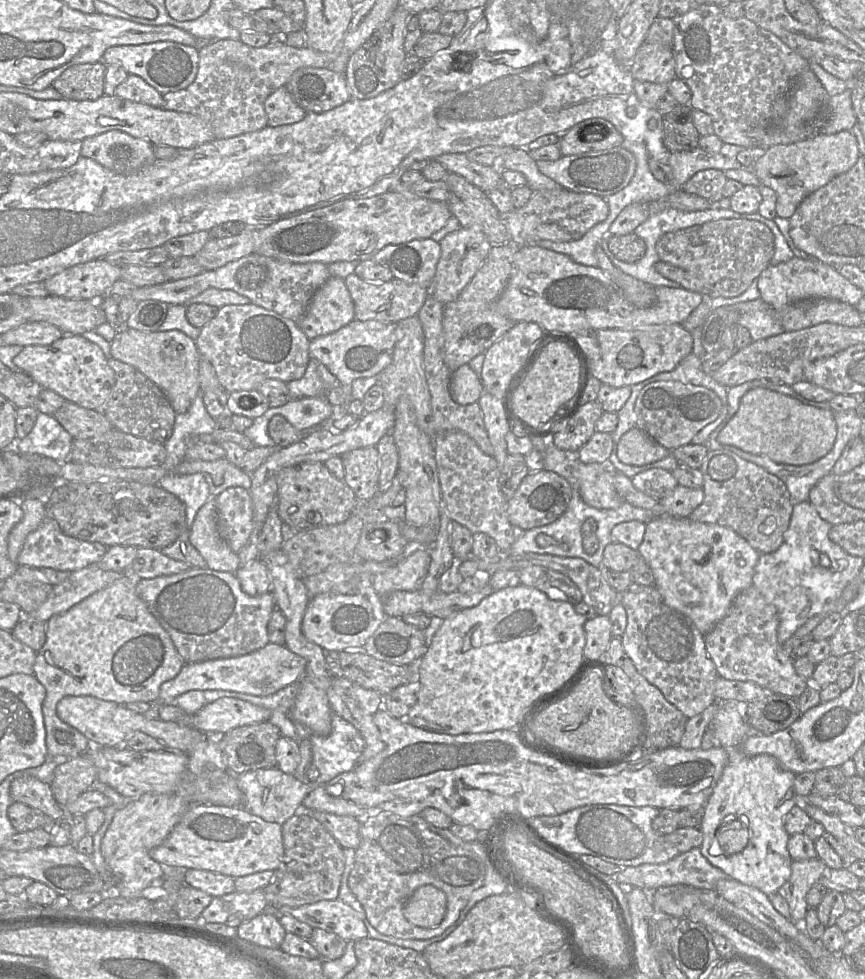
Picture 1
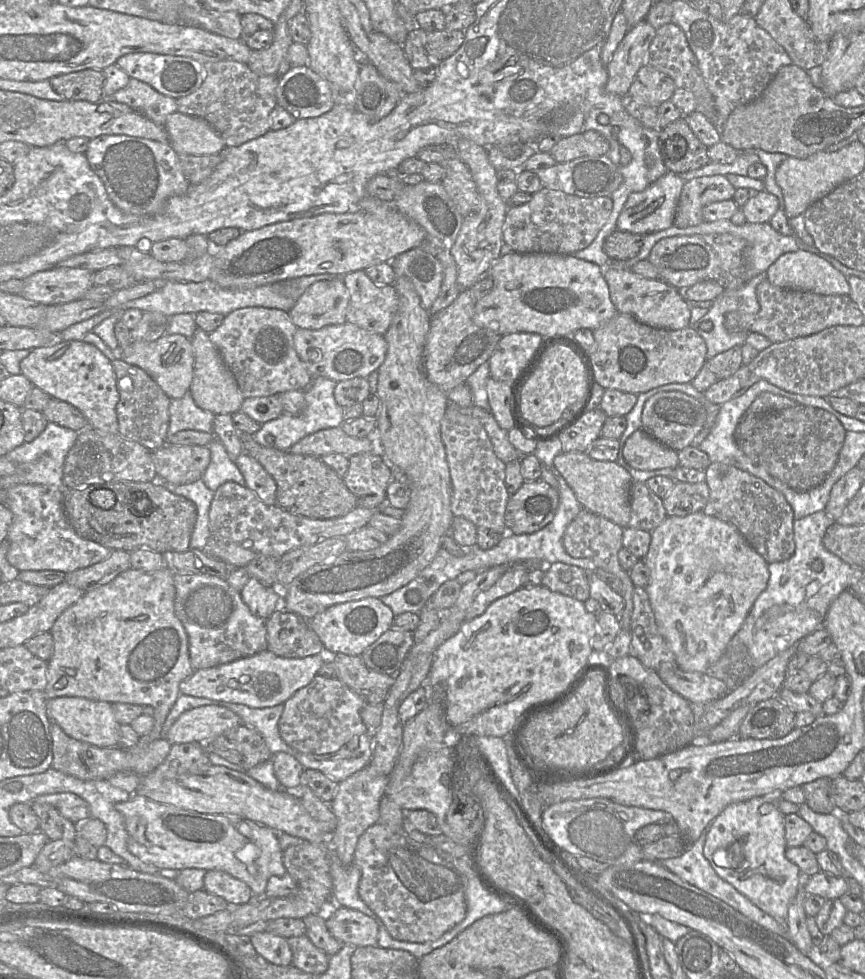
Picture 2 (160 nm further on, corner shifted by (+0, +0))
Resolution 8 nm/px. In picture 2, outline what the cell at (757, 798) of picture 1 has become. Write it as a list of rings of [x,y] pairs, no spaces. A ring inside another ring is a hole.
[[[767,794],[750,800],[728,805],[712,822],[707,833],[703,854],[717,875],[730,883],[737,891],[747,897],[759,909],[773,917],[779,923],[785,923],[790,903],[803,887],[799,867],[785,856],[785,815],[780,812],[776,801],[780,794]]]

